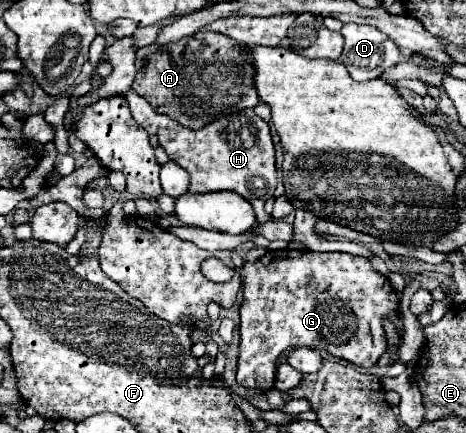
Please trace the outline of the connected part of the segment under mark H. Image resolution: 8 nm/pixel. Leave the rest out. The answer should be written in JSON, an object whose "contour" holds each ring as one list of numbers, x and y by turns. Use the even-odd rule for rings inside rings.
{"contour":[[134,91,126,93,126,101,130,103,132,117,138,125,142,125,148,135,158,137,158,145,168,153,170,161,178,163,190,175,188,193,212,193,212,191,234,191,242,195,256,213,256,221,264,223,272,217,264,211,264,203,274,197,276,189,276,157,274,143,270,137,270,127,264,123,254,109,244,109,240,113,226,115,222,119,214,119,208,127,200,131,192,131,180,127,168,115,158,115,148,105,148,101]]}

